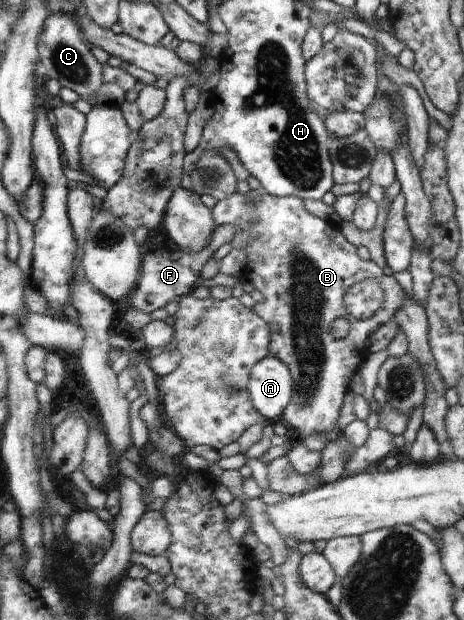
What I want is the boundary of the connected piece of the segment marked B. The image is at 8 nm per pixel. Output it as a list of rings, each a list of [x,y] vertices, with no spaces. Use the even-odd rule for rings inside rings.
[[[262,190],[252,193],[259,195],[259,202],[255,204],[253,199],[249,200],[237,191],[233,196],[227,196],[218,200],[217,204],[210,208],[213,220],[217,225],[231,224],[237,228],[235,238],[228,246],[232,248],[243,248],[247,254],[247,264],[243,270],[242,280],[253,284],[264,296],[262,302],[253,306],[253,312],[267,324],[270,332],[269,352],[270,355],[284,362],[289,369],[293,390],[291,400],[282,412],[280,420],[299,432],[299,440],[309,438],[311,434],[325,434],[327,444],[337,440],[342,432],[337,426],[339,410],[345,394],[353,388],[357,377],[358,369],[362,366],[365,356],[368,353],[368,338],[385,322],[394,317],[399,306],[403,304],[403,292],[401,285],[391,275],[385,275],[383,270],[371,259],[361,260],[357,256],[357,249],[345,236],[344,230],[336,228],[332,223],[321,220],[313,214],[309,214],[305,208],[304,200],[296,196],[285,196],[277,198],[263,192]],[[362,280],[373,280],[383,290],[383,306],[365,320],[357,320],[345,310],[343,296],[345,290],[351,288],[356,282]],[[337,318],[345,318],[349,322],[349,336],[347,338],[332,338],[331,322]]]

